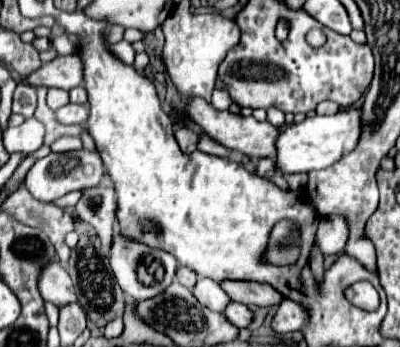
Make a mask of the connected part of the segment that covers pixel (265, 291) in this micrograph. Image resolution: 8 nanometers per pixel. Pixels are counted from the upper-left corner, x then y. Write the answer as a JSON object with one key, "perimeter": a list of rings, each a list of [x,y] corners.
{"perimeter":[[[225,280],[221,282],[221,288],[235,300],[241,304],[255,304],[255,306],[273,306],[279,304],[283,300],[283,296],[273,290],[273,286],[265,286],[261,282],[233,282],[233,280]]]}

